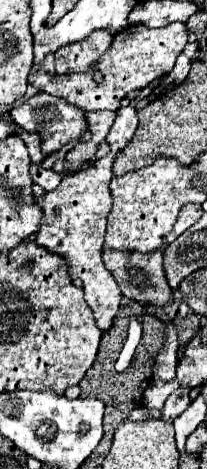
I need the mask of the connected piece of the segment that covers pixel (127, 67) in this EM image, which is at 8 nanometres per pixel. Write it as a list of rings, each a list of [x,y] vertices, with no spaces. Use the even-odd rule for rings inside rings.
[[[172,22],[164,28],[148,28],[148,26],[128,26],[128,30],[120,30],[120,34],[114,34],[112,46],[108,48],[108,54],[92,66],[92,70],[98,70],[102,74],[102,82],[94,80],[92,70],[84,74],[68,72],[64,76],[48,74],[42,68],[32,68],[28,82],[38,88],[40,92],[64,98],[68,104],[78,106],[84,112],[96,112],[96,110],[118,110],[120,100],[126,98],[130,92],[150,86],[156,78],[166,76],[172,72],[174,62],[178,54],[184,50],[188,42],[186,26],[180,22]],[[140,48],[144,54],[140,54]]]

